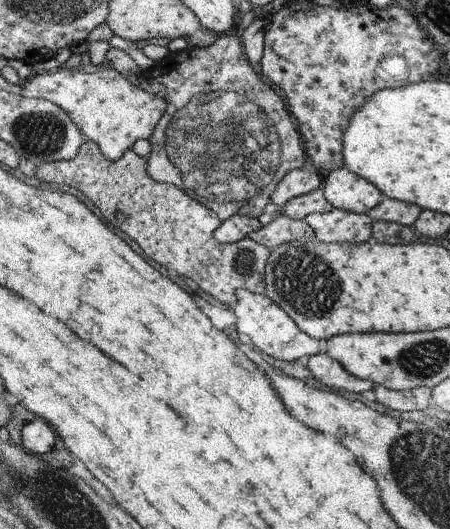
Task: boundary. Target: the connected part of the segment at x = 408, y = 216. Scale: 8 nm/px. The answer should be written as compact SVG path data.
M383 197L382 201L376 205L367 215L373 221L392 222L412 226L422 213L422 209L415 204L402 202L392 198Z

